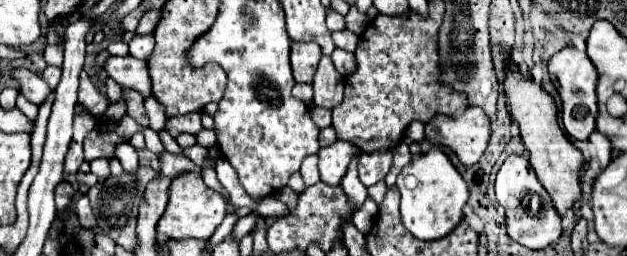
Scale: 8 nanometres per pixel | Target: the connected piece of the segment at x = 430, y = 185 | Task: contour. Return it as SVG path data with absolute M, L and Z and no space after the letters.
M432 148L430 152L414 158L398 176L396 186L402 194L400 216L404 228L420 240L438 240L448 236L464 218L462 208L468 202L468 186L448 156Z

